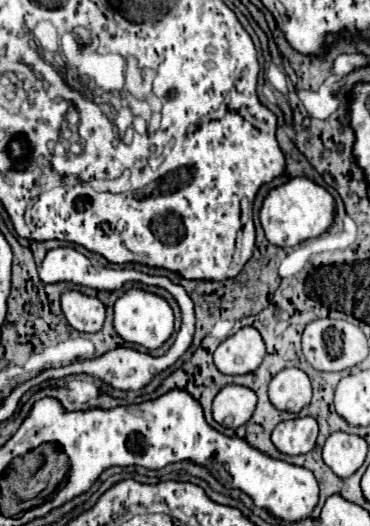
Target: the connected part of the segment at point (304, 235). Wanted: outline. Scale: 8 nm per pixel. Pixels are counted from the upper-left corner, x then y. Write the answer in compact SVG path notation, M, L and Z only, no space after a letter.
M302 176L302 178L288 180L286 184L282 184L280 188L274 188L266 196L260 210L260 220L264 226L266 238L276 246L286 248L324 234L334 224L334 214L336 214L336 202L332 194L326 188Z

